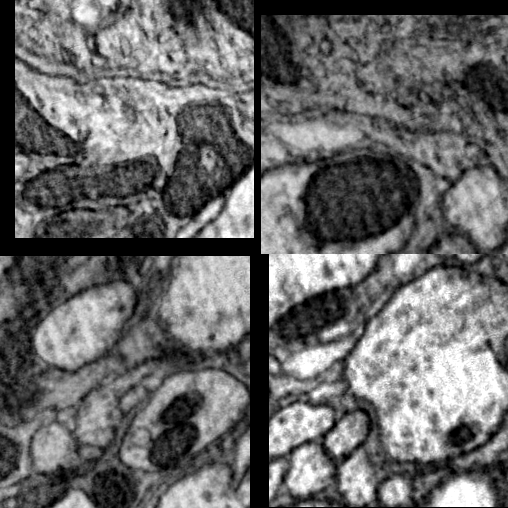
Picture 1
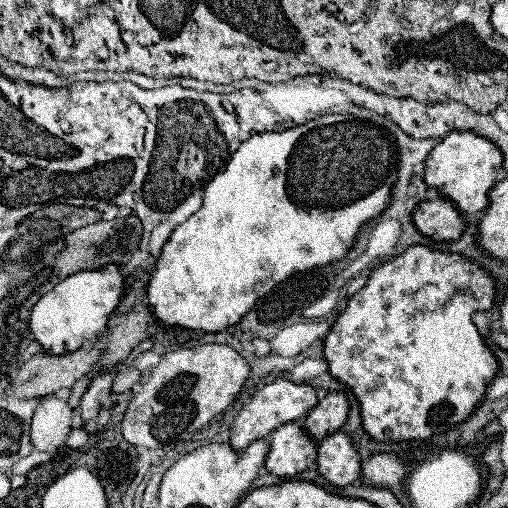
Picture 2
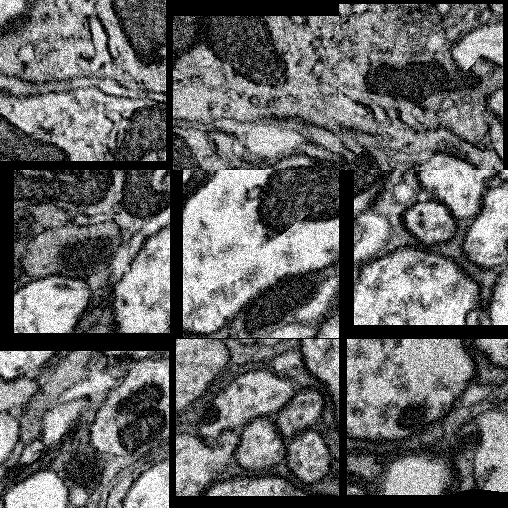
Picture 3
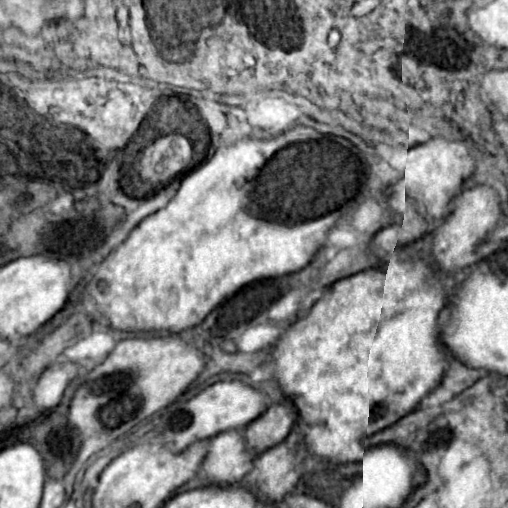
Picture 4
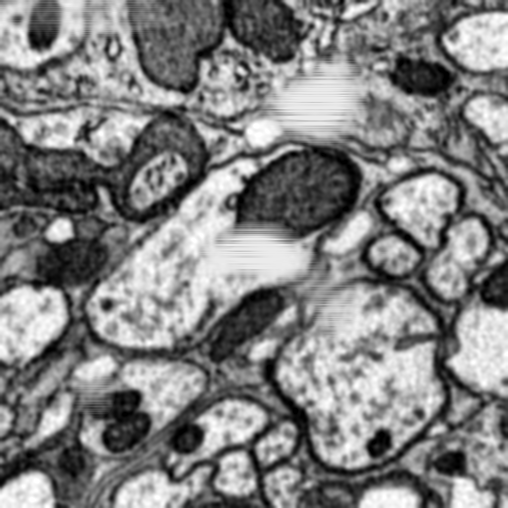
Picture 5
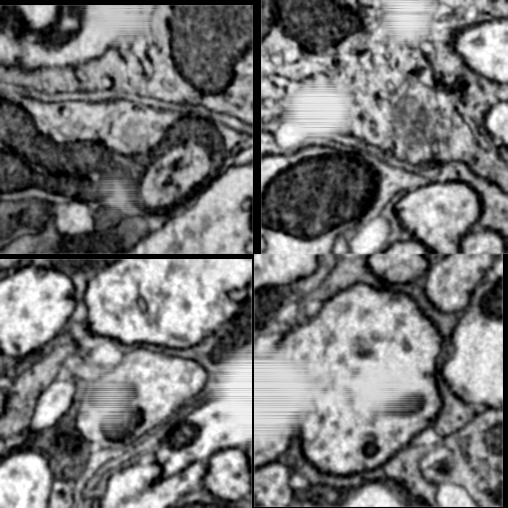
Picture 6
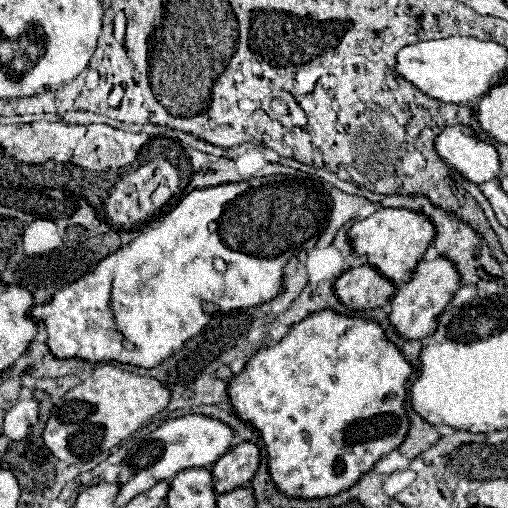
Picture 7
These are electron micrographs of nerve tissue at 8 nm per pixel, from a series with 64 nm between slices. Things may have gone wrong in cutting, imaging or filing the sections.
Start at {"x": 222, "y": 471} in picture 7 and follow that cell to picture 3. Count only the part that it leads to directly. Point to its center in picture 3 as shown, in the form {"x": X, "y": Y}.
{"x": 305, "y": 407}

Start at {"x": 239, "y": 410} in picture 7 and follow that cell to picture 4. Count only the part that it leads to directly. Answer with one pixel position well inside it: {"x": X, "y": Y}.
{"x": 361, "y": 367}

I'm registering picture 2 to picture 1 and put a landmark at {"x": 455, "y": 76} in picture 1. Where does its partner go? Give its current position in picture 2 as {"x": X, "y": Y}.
{"x": 442, "y": 34}

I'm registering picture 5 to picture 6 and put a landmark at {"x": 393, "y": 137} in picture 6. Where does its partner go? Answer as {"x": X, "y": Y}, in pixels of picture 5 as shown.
{"x": 362, "y": 136}

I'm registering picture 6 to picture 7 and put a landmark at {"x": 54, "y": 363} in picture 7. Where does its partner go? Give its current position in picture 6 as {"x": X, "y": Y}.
{"x": 84, "y": 348}

